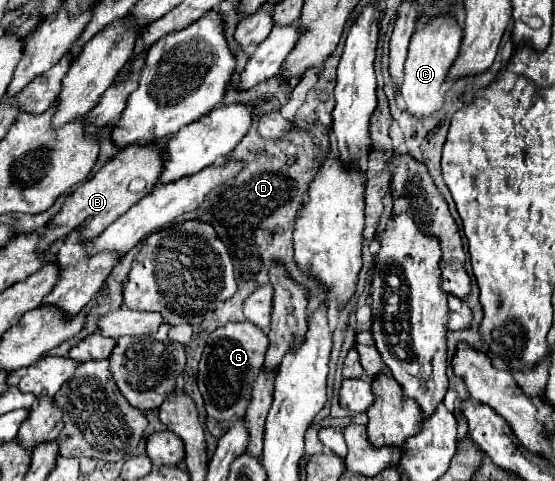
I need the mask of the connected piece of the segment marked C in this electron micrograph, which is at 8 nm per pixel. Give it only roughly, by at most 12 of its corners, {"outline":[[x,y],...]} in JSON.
{"outline":[[451,16],[411,38],[401,94],[417,120],[445,106],[463,30]]}

